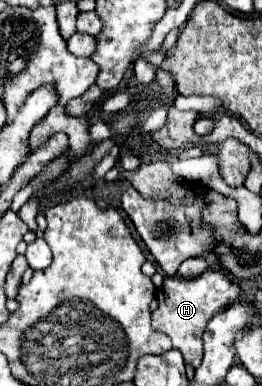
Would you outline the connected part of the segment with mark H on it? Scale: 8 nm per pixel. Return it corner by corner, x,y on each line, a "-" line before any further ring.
208,269
200,277
188,281
180,275
164,277
164,283
156,293
160,305
156,311
152,311
152,327
166,333
172,339
172,347
182,353
186,365
192,365
196,369
202,361
202,333
208,321
214,317
214,313
226,309
226,305
230,305
238,297
240,289
228,279
226,271

